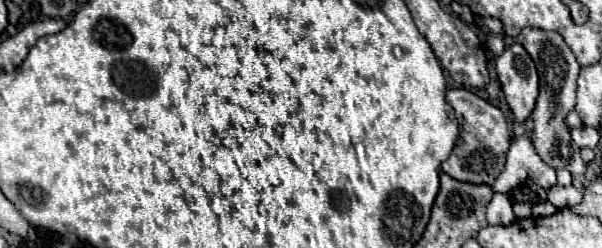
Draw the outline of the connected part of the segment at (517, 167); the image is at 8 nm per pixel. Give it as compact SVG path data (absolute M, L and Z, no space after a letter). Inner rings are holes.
M528 137L514 139L506 155L506 167L494 183L494 191L510 193L520 185L532 183L550 189L557 183L556 171L538 157Z

